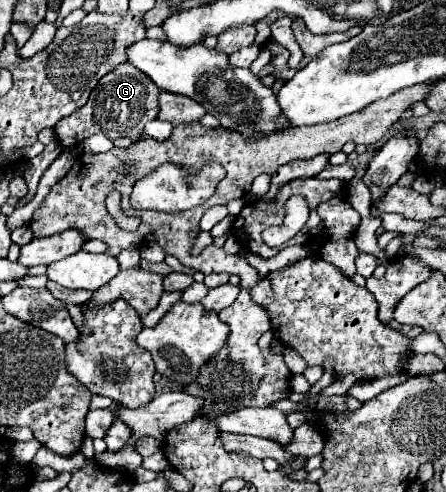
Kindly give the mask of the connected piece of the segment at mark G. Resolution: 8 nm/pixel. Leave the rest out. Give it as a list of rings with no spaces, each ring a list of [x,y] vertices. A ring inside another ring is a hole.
[[[122,63],[100,79],[84,107],[54,125],[58,141],[62,147],[74,147],[94,133],[104,133],[112,141],[118,137],[136,139],[144,131],[144,125],[158,117],[158,95],[160,89],[156,87],[156,83],[152,83],[148,75],[144,75],[130,63]]]

